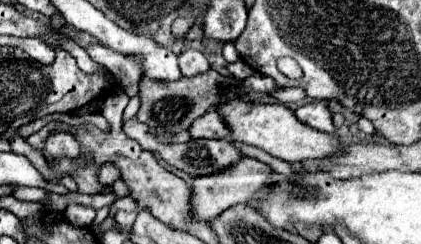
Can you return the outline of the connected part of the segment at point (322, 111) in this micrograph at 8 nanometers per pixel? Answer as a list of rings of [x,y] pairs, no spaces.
[[[312,101],[312,103],[306,103],[306,105],[300,105],[294,115],[314,127],[314,129],[320,129],[320,131],[336,131],[334,123],[332,123],[332,113],[328,111],[328,105],[326,101]]]

